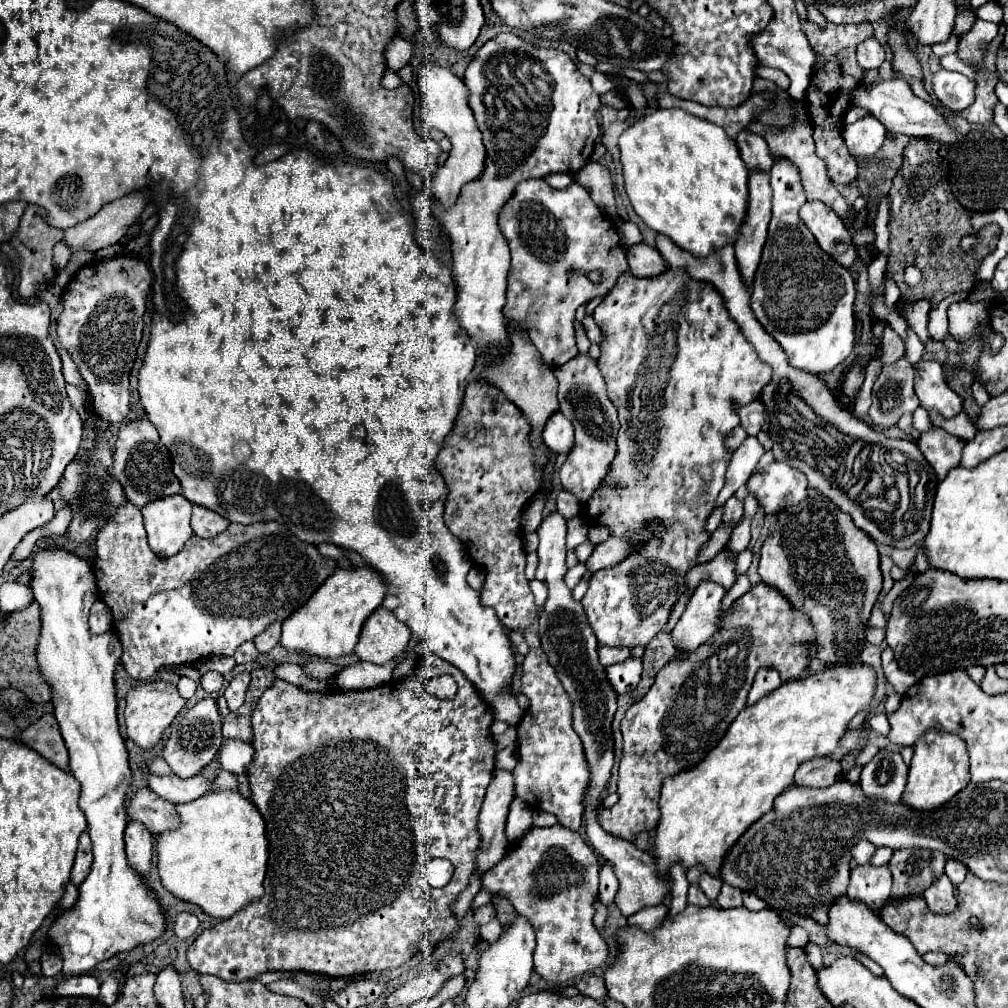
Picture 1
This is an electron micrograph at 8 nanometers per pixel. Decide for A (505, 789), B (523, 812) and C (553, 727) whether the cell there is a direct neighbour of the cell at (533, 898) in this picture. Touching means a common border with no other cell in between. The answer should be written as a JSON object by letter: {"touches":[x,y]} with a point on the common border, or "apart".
{"A":{"touches":[498,861]},"B":{"touches":[522,835]},"C":{"touches":[566,827]}}

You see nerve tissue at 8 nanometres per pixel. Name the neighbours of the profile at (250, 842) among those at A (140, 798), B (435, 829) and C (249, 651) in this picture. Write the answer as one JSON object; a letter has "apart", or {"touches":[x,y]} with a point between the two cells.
{"A":{"touches":[179,822]},"B":{"touches":[267,861]},"C":"apart"}

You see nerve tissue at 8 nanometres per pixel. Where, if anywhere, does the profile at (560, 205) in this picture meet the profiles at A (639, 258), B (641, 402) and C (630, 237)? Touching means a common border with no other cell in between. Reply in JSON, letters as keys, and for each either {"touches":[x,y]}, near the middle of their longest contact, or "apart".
{"A":{"touches":[626,259]},"B":{"touches":[615,282]},"C":{"touches":[619,237]}}

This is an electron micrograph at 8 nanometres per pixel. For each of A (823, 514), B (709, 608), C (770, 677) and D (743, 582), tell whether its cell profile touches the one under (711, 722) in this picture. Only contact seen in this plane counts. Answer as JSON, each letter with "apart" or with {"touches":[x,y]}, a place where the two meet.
{"A":{"touches":[792,608]},"B":{"touches":[708,639]},"C":{"touches":[755,674]},"D":{"touches":[737,599]}}

